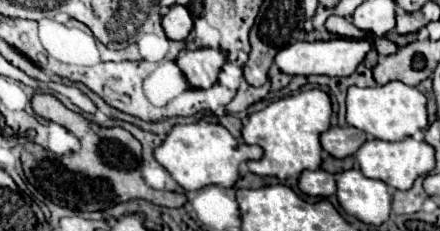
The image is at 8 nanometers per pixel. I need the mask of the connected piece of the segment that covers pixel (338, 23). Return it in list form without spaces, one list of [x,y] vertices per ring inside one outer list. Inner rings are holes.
[[[330,16],[326,20],[326,30],[344,38],[366,38],[362,30],[358,30],[348,18],[342,18],[342,16]]]

